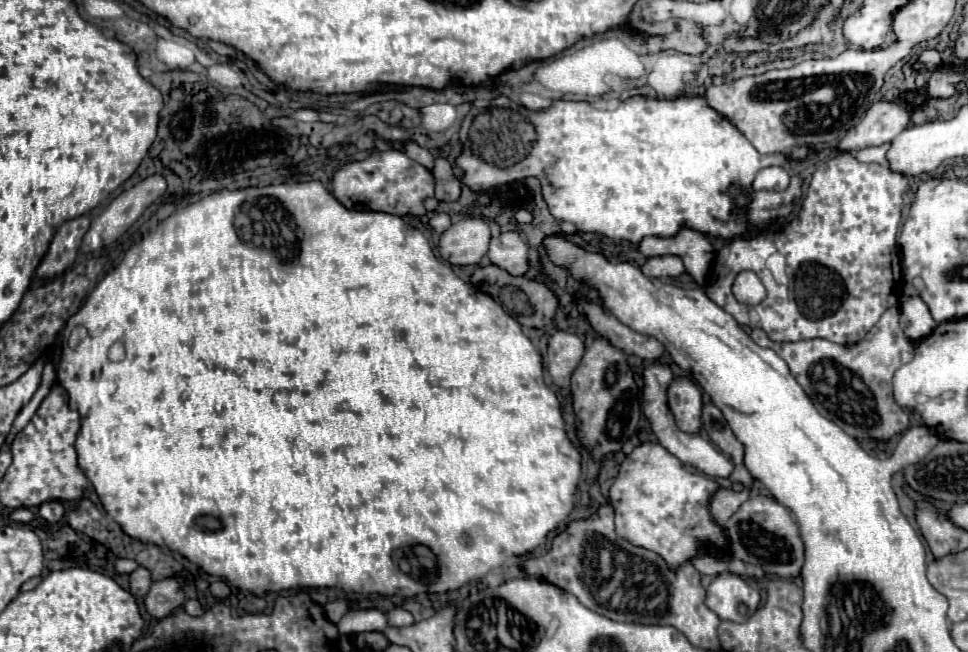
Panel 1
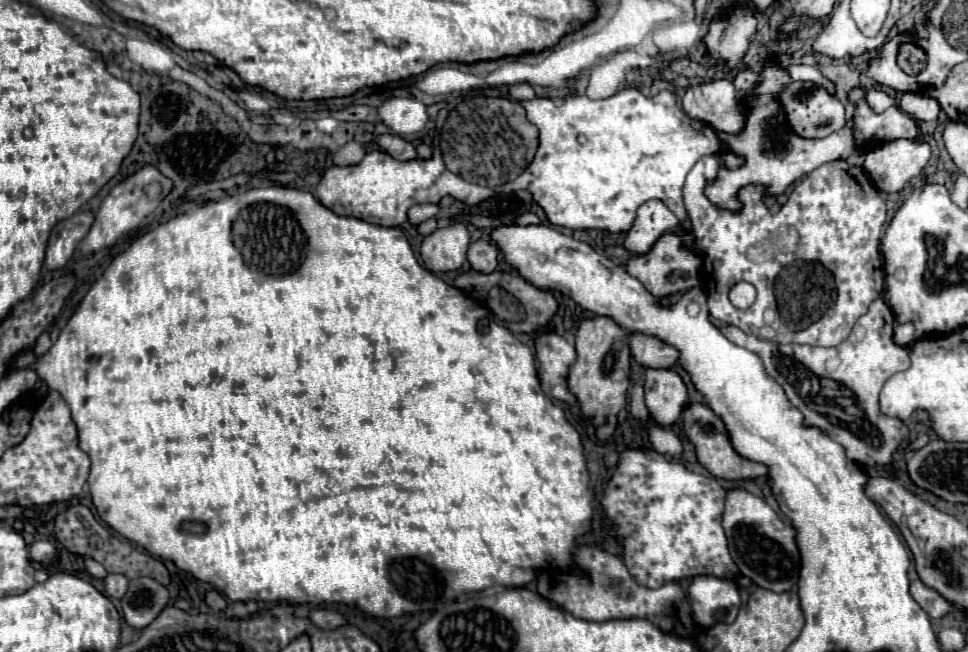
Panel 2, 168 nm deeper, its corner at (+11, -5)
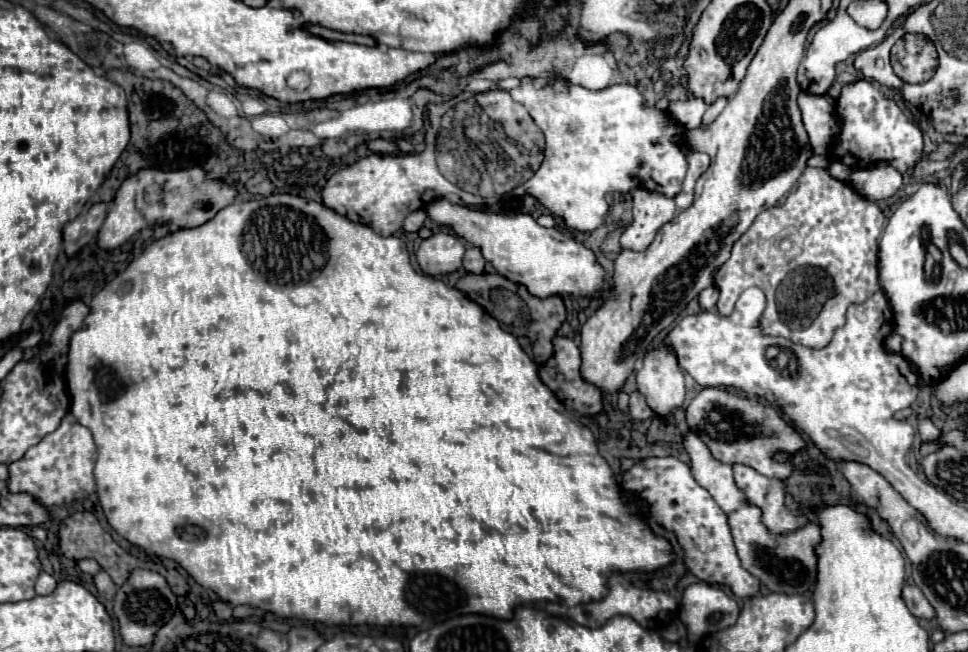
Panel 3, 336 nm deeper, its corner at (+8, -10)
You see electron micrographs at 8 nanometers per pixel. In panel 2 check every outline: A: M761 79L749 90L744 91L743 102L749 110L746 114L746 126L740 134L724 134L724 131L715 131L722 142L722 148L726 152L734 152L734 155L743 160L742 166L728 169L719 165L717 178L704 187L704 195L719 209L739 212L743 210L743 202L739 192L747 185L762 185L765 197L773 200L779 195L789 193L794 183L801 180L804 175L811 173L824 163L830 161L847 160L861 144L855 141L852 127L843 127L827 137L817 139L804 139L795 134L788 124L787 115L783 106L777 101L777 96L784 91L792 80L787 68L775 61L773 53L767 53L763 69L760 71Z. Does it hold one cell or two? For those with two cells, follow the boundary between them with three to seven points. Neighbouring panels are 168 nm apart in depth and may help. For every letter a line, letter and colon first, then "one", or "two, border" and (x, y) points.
A: one

